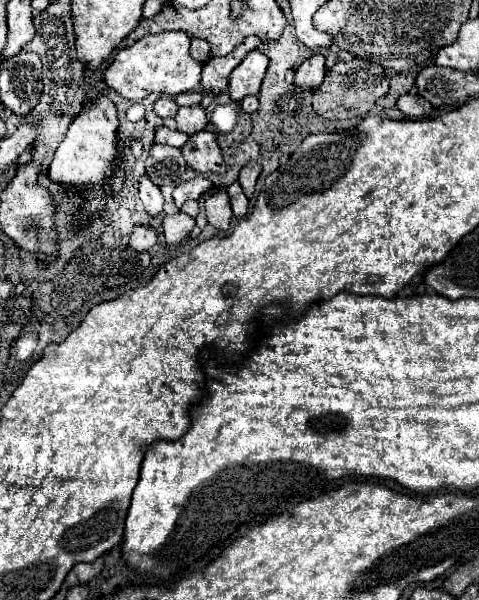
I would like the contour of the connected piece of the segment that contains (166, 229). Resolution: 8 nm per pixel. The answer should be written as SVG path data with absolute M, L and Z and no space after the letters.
M181 210L173 216L165 216L163 220L163 234L165 234L167 244L179 244L181 240L189 236L193 228L195 228L195 220Z

